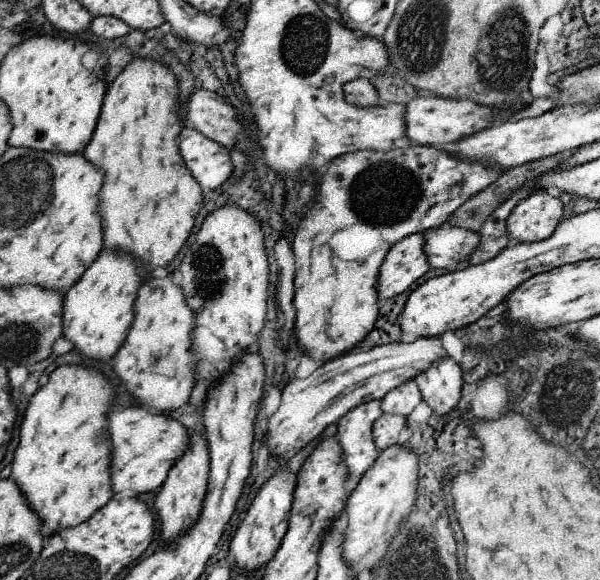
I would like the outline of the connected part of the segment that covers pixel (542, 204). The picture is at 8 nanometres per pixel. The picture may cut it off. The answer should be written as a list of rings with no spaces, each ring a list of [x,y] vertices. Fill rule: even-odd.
[[[556,189],[536,191],[510,211],[506,229],[512,243],[540,243],[552,237],[560,225],[562,205]]]

